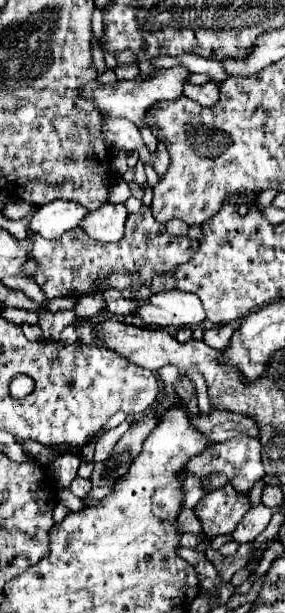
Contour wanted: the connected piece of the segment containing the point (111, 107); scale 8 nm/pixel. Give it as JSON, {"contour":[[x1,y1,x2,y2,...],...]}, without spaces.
{"contour":[[179,64,179,66,173,66,169,70,155,70,153,74,137,74,133,80,115,82,115,84,109,84,109,86,101,86,97,80,93,80,93,82,87,82,81,88,81,96,95,102,97,108,101,110,101,114,127,118,141,128,145,110,155,102,177,100,179,96,183,96,183,86,189,82,189,76,191,76,191,70,183,64]]}

